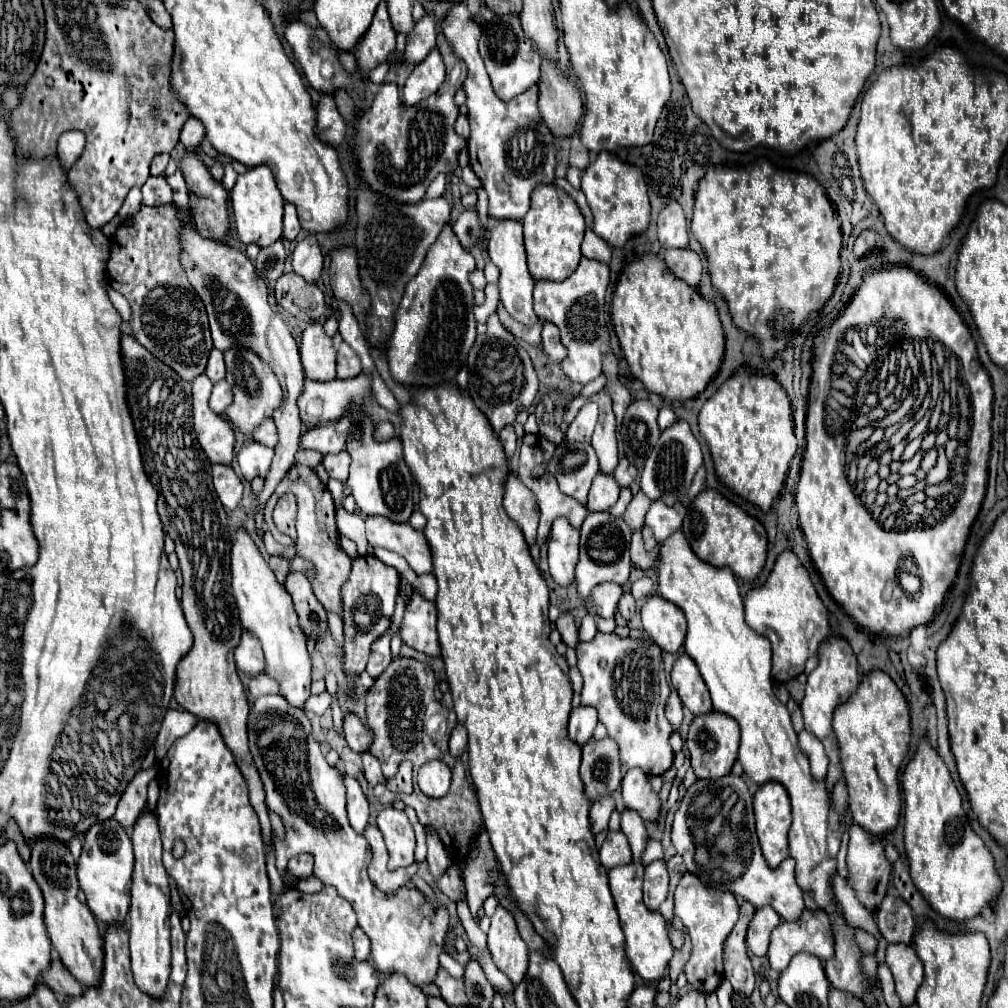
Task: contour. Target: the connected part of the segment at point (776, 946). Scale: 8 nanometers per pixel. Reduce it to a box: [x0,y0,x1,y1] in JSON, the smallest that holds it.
[769,909,835,971]

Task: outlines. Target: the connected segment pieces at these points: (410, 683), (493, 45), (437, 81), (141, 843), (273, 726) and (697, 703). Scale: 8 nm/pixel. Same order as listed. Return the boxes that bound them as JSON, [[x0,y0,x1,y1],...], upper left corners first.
[[365,657,457,777],[479,17,541,101],[403,49,445,105],[129,809,171,997],[247,695,449,989],[671,653,713,715]]

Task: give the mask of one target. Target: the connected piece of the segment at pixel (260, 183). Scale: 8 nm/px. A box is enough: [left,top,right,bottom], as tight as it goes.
[231,165,283,247]

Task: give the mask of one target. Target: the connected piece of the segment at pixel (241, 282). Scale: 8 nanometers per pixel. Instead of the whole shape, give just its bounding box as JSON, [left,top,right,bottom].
[177,207,305,507]

